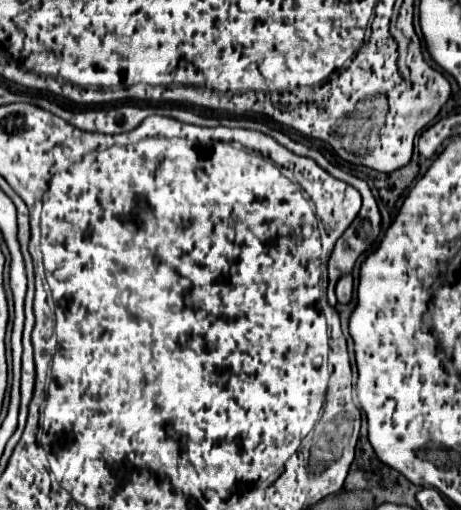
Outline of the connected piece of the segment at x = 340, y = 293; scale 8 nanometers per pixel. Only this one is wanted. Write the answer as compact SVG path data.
M347 274L337 284L337 300L341 304L349 304L351 302L351 296L353 296L353 276Z

